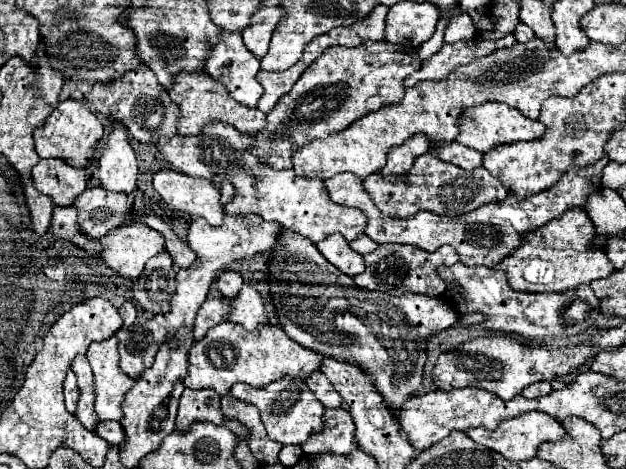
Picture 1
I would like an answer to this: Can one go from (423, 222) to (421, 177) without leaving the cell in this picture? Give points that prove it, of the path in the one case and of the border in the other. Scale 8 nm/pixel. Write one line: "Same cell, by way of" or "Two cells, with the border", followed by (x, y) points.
Two cells, with the border (368, 192), (374, 205), (382, 213), (390, 215), (390, 217), (408, 218), (422, 211), (446, 217), (460, 217), (460, 215), (465, 215), (477, 209)

